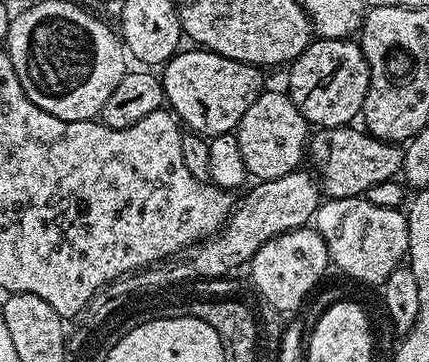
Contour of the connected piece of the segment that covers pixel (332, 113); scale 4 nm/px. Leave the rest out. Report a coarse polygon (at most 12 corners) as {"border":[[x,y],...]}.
{"border":[[324,37],[288,66],[292,103],[318,129],[361,114],[357,40]]}

